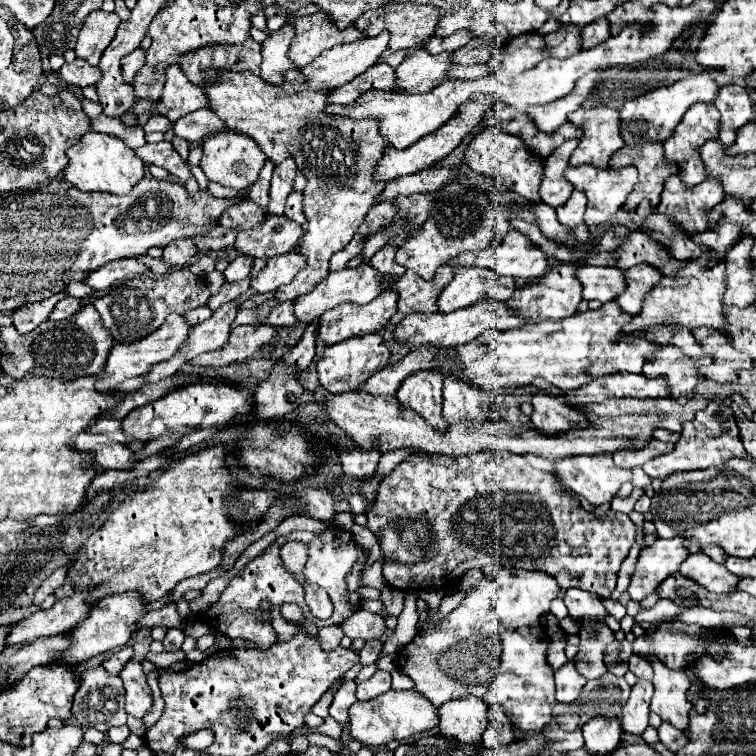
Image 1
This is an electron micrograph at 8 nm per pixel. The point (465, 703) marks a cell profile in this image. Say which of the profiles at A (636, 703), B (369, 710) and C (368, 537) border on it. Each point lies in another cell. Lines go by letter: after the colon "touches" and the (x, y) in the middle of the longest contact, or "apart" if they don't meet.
A: apart
B: touches (438, 717)
C: apart

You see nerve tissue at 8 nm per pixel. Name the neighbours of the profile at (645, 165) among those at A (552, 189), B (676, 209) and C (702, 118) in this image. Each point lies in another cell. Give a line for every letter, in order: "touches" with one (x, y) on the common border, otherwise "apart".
A: apart
B: touches (659, 195)
C: touches (668, 160)

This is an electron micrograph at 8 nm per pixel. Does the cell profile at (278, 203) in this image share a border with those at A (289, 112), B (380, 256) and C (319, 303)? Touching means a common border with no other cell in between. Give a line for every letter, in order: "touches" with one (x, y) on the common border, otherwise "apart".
A: touches (288, 158)
B: apart
C: apart

